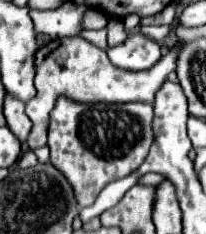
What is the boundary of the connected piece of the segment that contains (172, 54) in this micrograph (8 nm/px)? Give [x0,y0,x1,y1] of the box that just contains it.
[25,36,185,148]

